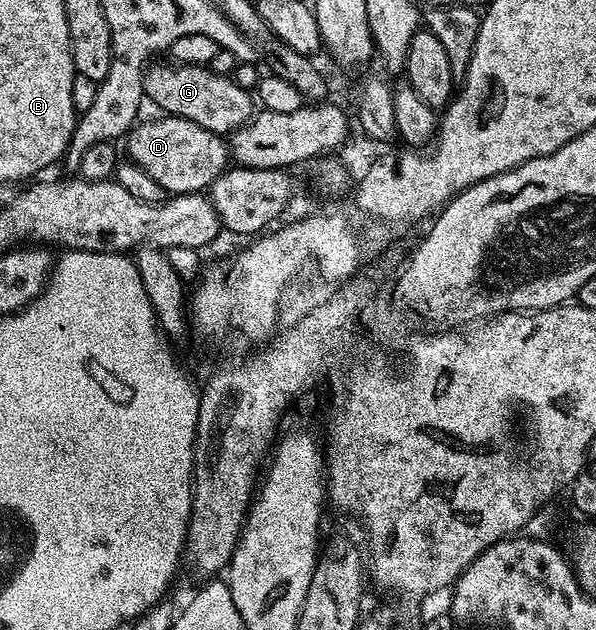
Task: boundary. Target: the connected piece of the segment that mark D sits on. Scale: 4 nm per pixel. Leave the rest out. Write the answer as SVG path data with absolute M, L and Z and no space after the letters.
M158 116L155 122L144 122L135 125L128 135L128 143L130 142L128 158L140 168L144 168L144 172L148 172L148 176L152 176L152 180L156 180L156 184L160 184L160 188L164 188L167 195L209 191L210 185L231 165L230 148L227 139L221 134L208 132L208 128L200 128L200 124L192 124L192 120L183 118Z

